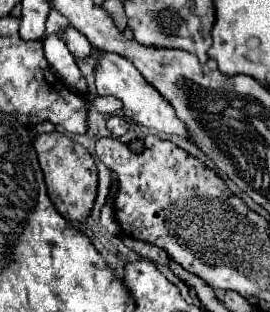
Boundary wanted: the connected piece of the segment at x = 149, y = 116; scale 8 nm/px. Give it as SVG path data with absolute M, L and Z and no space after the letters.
M100 51L98 63L96 63L96 69L94 69L94 75L96 75L98 95L112 95L112 97L120 99L122 101L124 117L136 121L142 127L152 127L152 129L156 129L160 133L182 135L182 137L188 139L186 127L176 117L172 105L150 83L146 83L146 79L142 77L142 73L136 71L136 67L128 59L120 57L120 55L114 55L114 53L108 53L108 51Z

